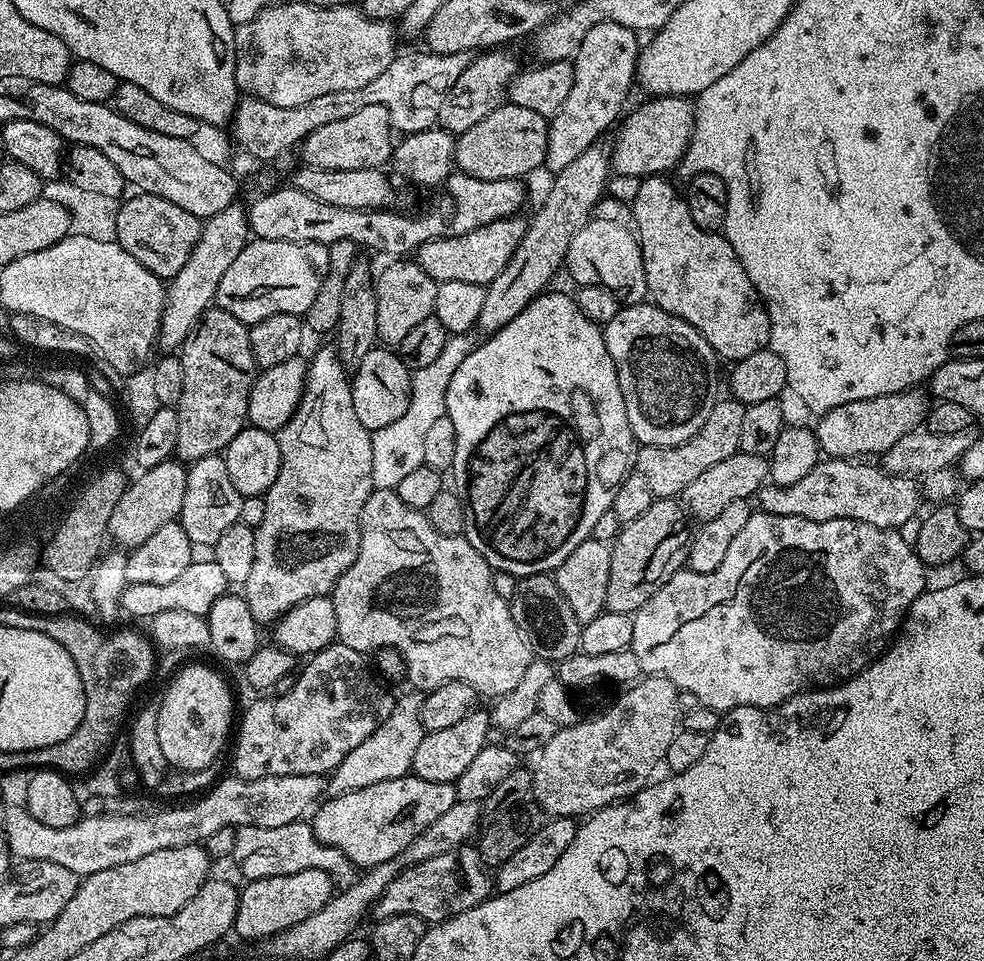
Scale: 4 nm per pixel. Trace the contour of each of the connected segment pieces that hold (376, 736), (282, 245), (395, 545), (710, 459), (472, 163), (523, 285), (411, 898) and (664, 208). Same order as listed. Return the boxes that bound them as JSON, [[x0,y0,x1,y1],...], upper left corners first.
[[326,696,425,797],[215,239,329,326],[330,490,534,698],[635,398,745,498],[455,102,549,180],[478,142,612,334],[371,846,493,925],[638,175,772,362]]

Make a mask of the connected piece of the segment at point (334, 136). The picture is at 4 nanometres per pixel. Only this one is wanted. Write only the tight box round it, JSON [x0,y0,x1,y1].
[302,105,394,170]

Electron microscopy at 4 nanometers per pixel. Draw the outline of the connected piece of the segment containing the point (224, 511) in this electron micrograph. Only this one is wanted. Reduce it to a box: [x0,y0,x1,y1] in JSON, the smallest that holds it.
[178,455,242,546]

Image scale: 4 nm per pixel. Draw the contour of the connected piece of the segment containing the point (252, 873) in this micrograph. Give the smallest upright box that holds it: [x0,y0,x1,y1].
[230,822,354,886]

